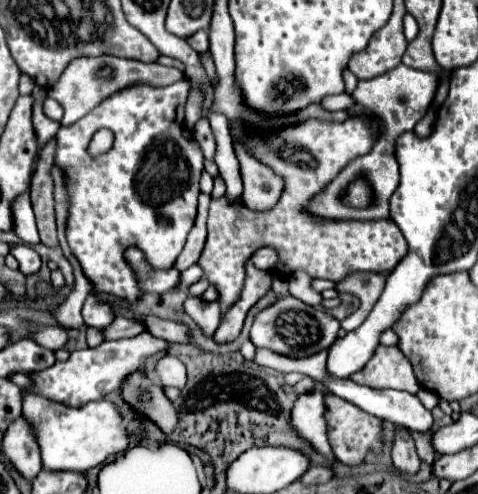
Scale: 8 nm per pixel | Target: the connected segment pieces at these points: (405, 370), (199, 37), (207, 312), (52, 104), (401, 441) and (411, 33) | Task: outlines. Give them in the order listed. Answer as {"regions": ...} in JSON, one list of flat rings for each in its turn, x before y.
{"regions":[[[380,345,366,367,350,379,372,389,402,389,408,393,420,391,412,365,398,347]],[[204,29,198,31,196,35,190,35,186,41,188,41,188,45,190,45,192,49,196,49,198,53,208,51,208,43,210,43,210,41,208,41,208,33,206,33]],[[188,297,184,301,184,311,190,315,190,319,196,321,206,337,212,337,216,333,216,327,220,325,220,305,216,301,204,303,198,297]],[[46,99,44,101,44,113,50,117,50,119,56,119,60,121,62,119,62,105,54,99]],[[400,433,392,447,392,461,400,473,414,475,420,471,420,459,414,449,414,441,408,433]],[[406,13,406,17,404,17,404,35,408,42,418,35,418,23,410,13]]]}

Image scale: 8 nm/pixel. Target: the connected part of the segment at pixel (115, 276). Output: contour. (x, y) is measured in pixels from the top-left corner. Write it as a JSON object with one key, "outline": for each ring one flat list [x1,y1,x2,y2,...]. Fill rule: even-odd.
{"outline":[[184,77,182,81,174,83,174,85,168,85,168,87,152,87,148,83,132,83,120,91,116,91,116,95,110,95,108,99,104,99,104,103,100,103,100,107,94,107,84,119,76,121,74,125,68,125,68,127,60,127,58,131,58,149,56,149,56,165,60,165,66,173,68,173,68,191,70,191,70,219,68,219,68,229,66,229,66,235,68,235,68,243,70,243,70,249,72,253,76,255,76,259,80,261,86,277,94,283,94,293,108,293,108,295,114,295,118,299,126,299,126,301,136,301,140,297,140,289,136,285,136,279,132,275,132,269,128,267,128,263,124,261,124,249,130,247,130,245,136,245,144,251,146,259,156,265,156,269,168,269,174,265,176,257,180,255,184,243,186,243,186,237,194,225,194,219,196,219,196,203,198,203,198,193,200,193,200,187,198,187,198,181,200,181,200,171,202,171,202,163,204,163,204,155,198,147,196,141,188,141,182,131,184,131,184,105,186,105,186,99,188,99,188,91,190,91,190,83,188,79],[98,129,110,129,114,133,114,145,112,149,98,157,98,159,92,159,88,153,86,153,86,147,90,143,90,137,98,131]]}

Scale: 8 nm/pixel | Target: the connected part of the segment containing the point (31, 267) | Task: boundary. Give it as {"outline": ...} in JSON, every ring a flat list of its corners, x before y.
{"outline":[[18,243,18,245,12,245,12,251,10,251,10,253,18,259,20,271,22,271,24,275,36,273,36,271,40,269,40,257,38,257,38,253,36,253,32,247,28,247,28,245,24,245,24,243]]}

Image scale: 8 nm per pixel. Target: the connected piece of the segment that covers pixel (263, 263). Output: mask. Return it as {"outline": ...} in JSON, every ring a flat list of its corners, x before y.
{"outline":[[270,247,258,249,258,251,250,257,252,265,254,265,254,267,258,267,258,269,272,269,272,267,274,267,274,263,276,263,276,259,278,259,278,255,276,255,276,251,274,251,274,249,270,249]]}

